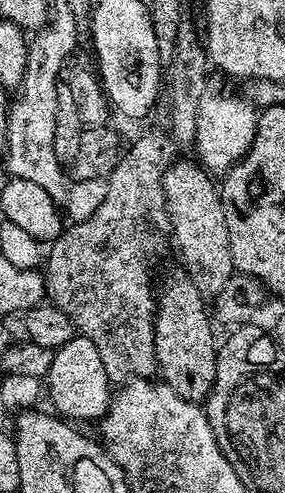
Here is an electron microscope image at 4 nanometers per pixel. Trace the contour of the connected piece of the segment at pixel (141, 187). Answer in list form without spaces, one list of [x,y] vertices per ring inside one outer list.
[[[183,24],[178,29],[178,41],[172,59],[172,65],[168,70],[168,82],[175,86],[175,90],[170,94],[170,130],[176,134],[175,138],[166,130],[152,130],[140,137],[134,145],[130,145],[125,149],[121,161],[118,162],[114,171],[111,172],[108,179],[110,187],[108,188],[108,196],[104,196],[104,204],[100,204],[100,208],[96,208],[96,212],[92,216],[88,216],[88,220],[83,222],[75,222],[67,225],[63,232],[52,245],[49,247],[48,253],[44,258],[44,277],[46,280],[46,290],[49,301],[56,307],[60,308],[60,312],[64,312],[74,321],[74,329],[79,335],[88,340],[92,340],[92,344],[96,344],[96,348],[100,352],[100,356],[104,360],[104,372],[110,378],[111,383],[125,384],[132,378],[140,378],[143,376],[150,376],[155,373],[156,363],[154,361],[154,308],[156,305],[156,278],[150,275],[150,229],[154,226],[154,221],[157,220],[157,210],[161,211],[165,207],[165,198],[158,198],[158,186],[154,186],[154,174],[142,174],[142,170],[160,170],[165,172],[169,167],[176,154],[174,154],[174,140],[180,148],[190,148],[194,143],[196,116],[198,115],[198,105],[202,99],[202,95],[207,93],[208,86],[206,86],[206,70],[208,71],[208,59],[206,57],[205,49],[200,45],[200,34],[190,27],[190,24]]]

